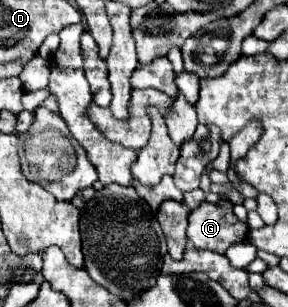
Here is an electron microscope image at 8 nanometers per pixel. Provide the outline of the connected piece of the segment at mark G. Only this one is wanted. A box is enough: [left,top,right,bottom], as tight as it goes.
[188,202,248,254]

